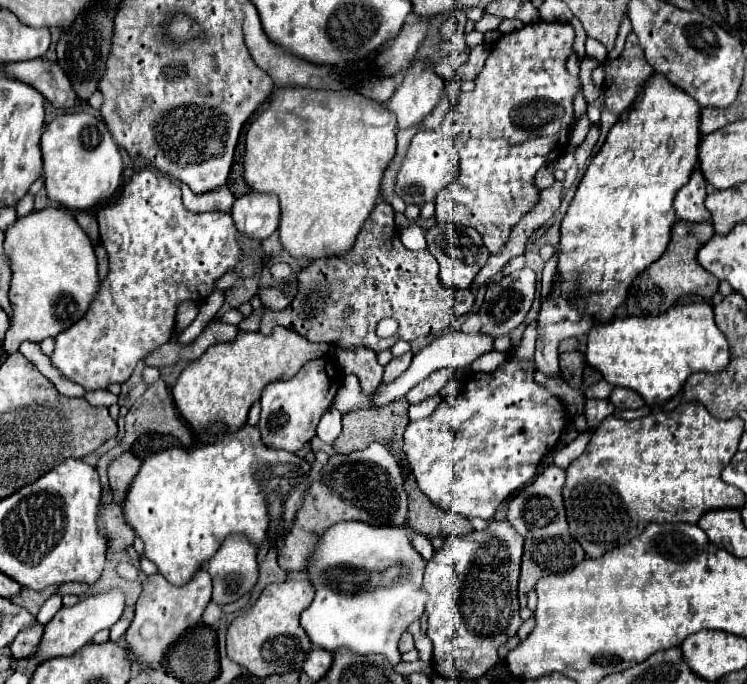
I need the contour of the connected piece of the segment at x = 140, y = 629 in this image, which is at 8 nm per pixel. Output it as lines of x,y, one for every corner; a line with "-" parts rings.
205,568
197,570
195,576
183,584
173,586
165,580
163,574
147,576
143,582
143,592
135,606
135,618
125,632
125,644
129,648
129,654
133,658
139,658
145,668
163,668
161,666
161,654
169,650
169,642
177,638
177,634
183,634
189,626
195,626
201,620
201,614
205,606
211,600
211,576

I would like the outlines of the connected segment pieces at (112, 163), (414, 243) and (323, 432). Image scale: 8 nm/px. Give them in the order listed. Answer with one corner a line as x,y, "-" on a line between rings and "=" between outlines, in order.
87,112
57,116
47,124
41,136
41,150
47,196
69,210
93,208
95,204
109,200
121,184
123,162
119,148
105,122
97,116
=
411,224
411,226
403,228
403,230
399,232
399,236
401,236
401,242
403,242
409,250
423,250
423,248
427,246
427,242
425,242
425,232
423,232
423,228
417,226
417,224
=
329,408
317,426
317,436
323,442
333,444
339,434
341,434
341,412
337,408

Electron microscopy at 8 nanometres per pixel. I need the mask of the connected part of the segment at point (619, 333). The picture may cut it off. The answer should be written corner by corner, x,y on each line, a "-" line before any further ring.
707,302
671,306
667,312
659,316
627,316
627,318
613,318
611,322
597,324
587,334
587,362
601,372
601,376
613,384
623,386
639,392
649,406
663,404
673,398
685,384
685,380
699,370
717,372
729,364
729,344
727,338
721,334
713,320
713,306

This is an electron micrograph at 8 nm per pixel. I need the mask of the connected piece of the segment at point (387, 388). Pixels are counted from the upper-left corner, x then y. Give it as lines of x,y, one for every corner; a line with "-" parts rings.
453,330
453,332
447,332
445,336
441,338
435,338
429,346
425,346
421,352
417,352
413,356
413,362
409,364
409,368
399,376
395,378
393,382
383,382
377,392
375,392
375,398
373,398
373,406
385,406
389,402
395,402
399,398
403,398
413,386
417,386
421,380
425,380
431,372
439,370
439,368
467,368
475,358
479,358
481,354
487,354
493,350
493,336
485,334
485,332
475,332
475,334
465,334
461,330

